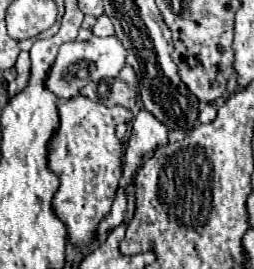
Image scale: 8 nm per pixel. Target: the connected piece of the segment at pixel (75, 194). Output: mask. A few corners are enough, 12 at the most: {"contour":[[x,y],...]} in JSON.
{"contour":[[57,103],[53,211],[75,245],[109,215],[125,107]]}

